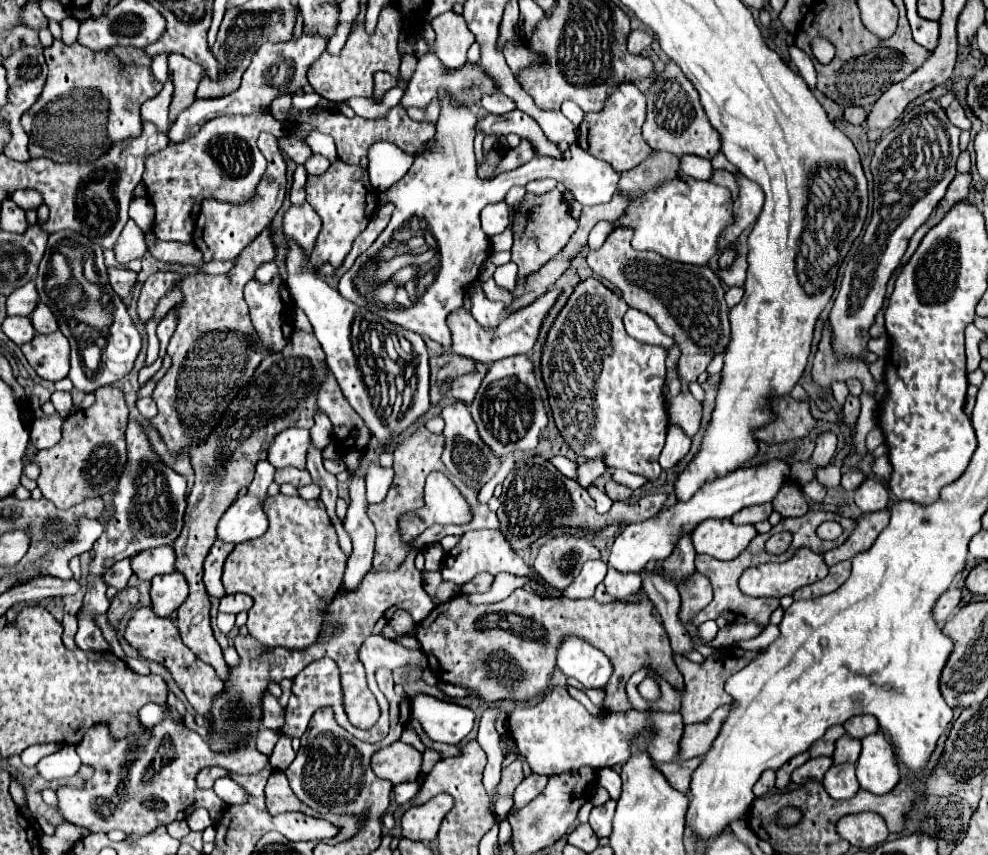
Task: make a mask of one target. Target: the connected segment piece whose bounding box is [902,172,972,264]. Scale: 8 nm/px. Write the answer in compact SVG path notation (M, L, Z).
M966 172L966 174L956 174L956 178L952 180L952 184L948 186L948 192L946 192L944 200L936 206L936 212L932 212L932 216L930 216L930 218L928 218L928 220L926 220L926 222L916 230L916 234L912 236L910 246L908 246L908 252L904 254L902 264L906 264L906 262L910 260L910 256L916 252L916 248L918 248L920 240L926 236L926 232L928 232L930 228L934 228L934 226L944 218L944 214L946 214L952 206L956 206L956 202L964 202L964 200L968 200L970 180L972 180L970 172Z

